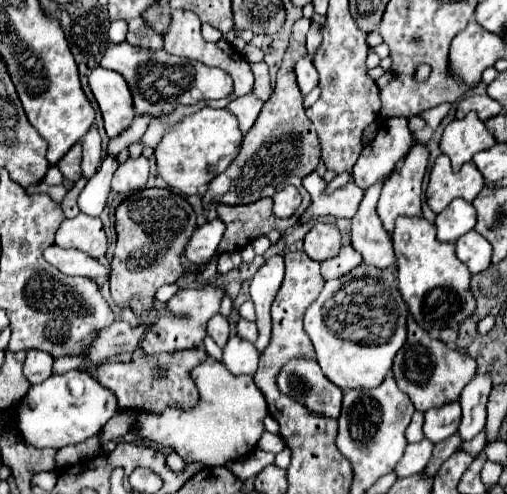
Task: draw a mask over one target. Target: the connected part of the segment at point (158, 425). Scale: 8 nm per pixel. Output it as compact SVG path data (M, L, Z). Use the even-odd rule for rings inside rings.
M207 357L189 375L199 391L197 405L189 409L173 405L173 409L165 409L163 413L137 413L133 423L137 435L173 449L185 463L201 463L203 467L227 465L251 453L265 431L263 419L267 415L265 397L257 391L253 377L233 375L225 365L213 361L213 357Z

